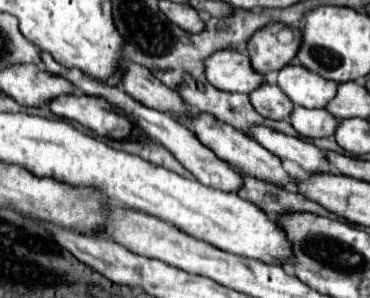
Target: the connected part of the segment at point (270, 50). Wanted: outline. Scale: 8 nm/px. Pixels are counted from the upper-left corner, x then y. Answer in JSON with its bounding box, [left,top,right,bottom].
[248,23,302,73]

